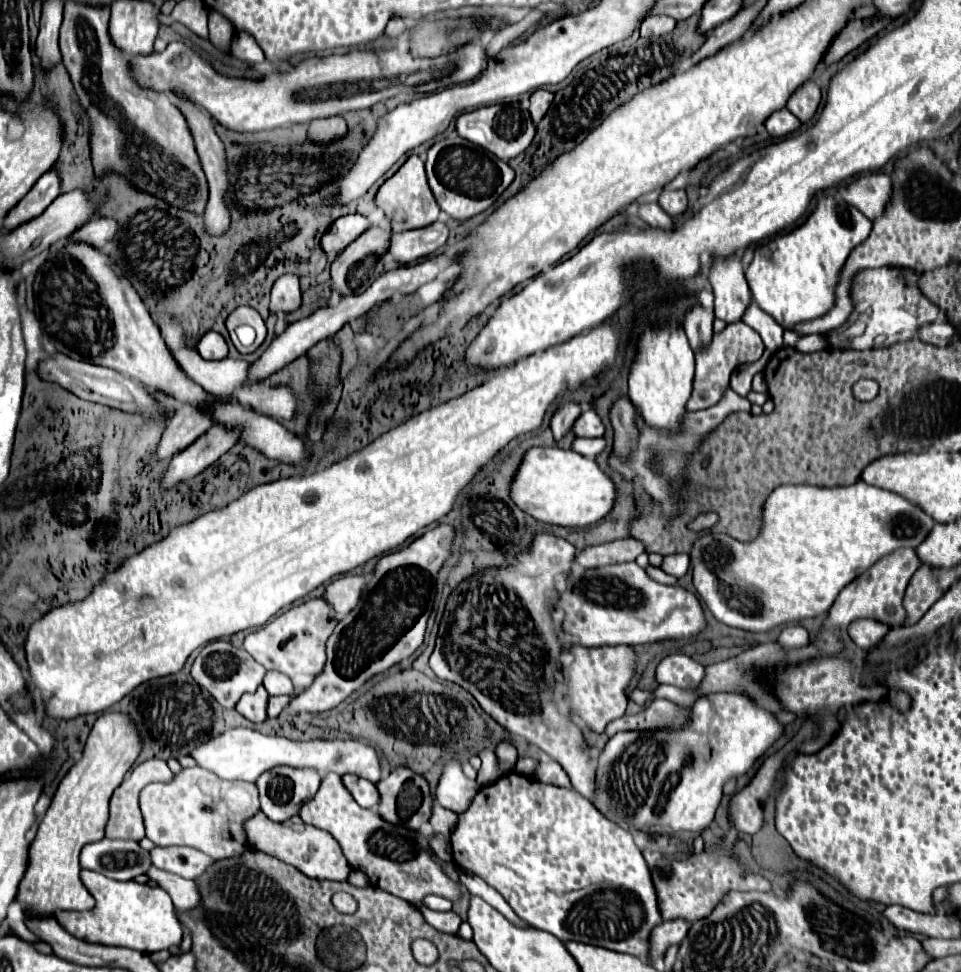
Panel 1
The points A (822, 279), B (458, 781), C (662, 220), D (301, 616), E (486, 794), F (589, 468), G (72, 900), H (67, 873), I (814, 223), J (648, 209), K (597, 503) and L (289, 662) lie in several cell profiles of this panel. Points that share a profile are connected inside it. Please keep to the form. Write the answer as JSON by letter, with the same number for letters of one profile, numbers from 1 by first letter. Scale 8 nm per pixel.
{"A":1,"B":2,"C":3,"D":4,"E":5,"F":6,"G":7,"H":7,"I":1,"J":3,"K":6,"L":4}

